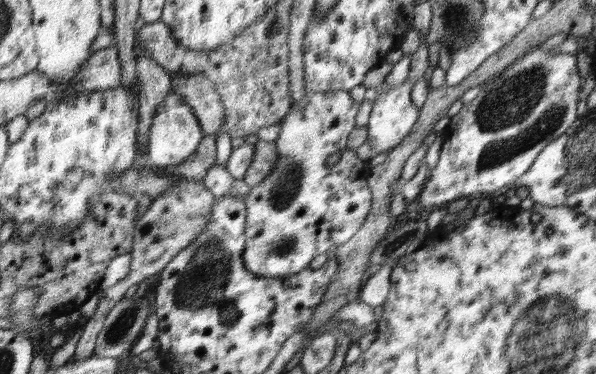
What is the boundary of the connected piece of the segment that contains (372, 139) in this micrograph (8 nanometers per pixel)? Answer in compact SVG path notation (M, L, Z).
M407 78L401 85L387 91L377 89L379 94L372 104L366 140L374 153L387 153L400 146L413 124L418 122L419 112L409 98L411 88L413 83Z

